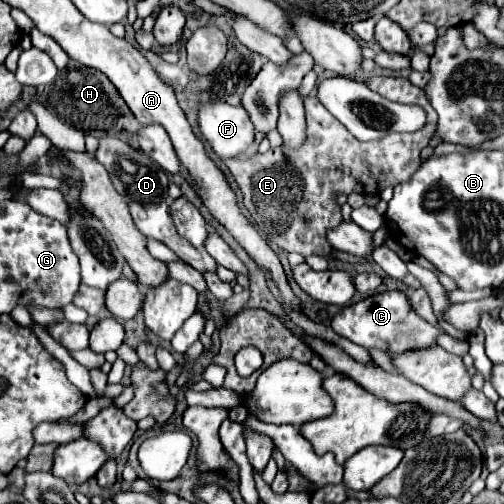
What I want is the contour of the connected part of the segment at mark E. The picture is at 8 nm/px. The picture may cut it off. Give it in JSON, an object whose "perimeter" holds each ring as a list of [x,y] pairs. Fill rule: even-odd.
{"perimeter":[[[369,76],[365,78],[365,84],[389,100],[421,104],[427,112],[427,124],[413,134],[389,134],[381,140],[359,142],[313,94],[309,94],[305,96],[307,140],[299,150],[279,146],[265,154],[257,152],[249,160],[223,160],[243,192],[245,206],[251,212],[255,226],[265,232],[267,240],[275,242],[285,252],[327,256],[331,252],[331,246],[327,246],[327,230],[333,230],[343,222],[337,196],[355,192],[379,194],[387,186],[407,182],[421,166],[419,154],[435,136],[437,122],[437,114],[423,90],[403,76]]]}

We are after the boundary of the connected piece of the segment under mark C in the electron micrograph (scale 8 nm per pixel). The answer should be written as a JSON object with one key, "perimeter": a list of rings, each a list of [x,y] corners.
{"perimeter":[[[389,290],[373,294],[357,304],[343,306],[335,318],[331,320],[331,328],[351,340],[353,344],[359,344],[367,350],[379,348],[389,350],[391,354],[405,354],[405,350],[423,350],[437,344],[437,336],[441,334],[439,328],[431,326],[427,320],[423,320],[409,304],[409,296],[401,290]]]}

